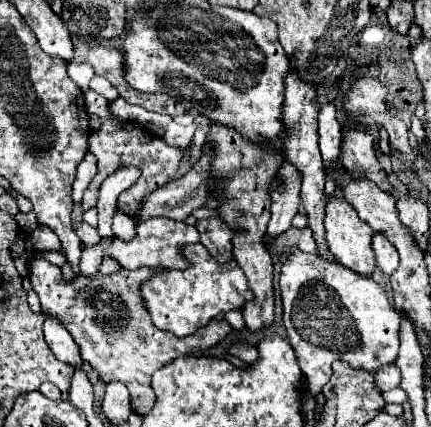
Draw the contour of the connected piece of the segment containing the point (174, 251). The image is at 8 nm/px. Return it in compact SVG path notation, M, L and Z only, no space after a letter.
M150 218L146 222L136 224L136 236L132 240L120 240L112 238L110 246L106 248L106 256L118 262L120 268L126 270L136 270L136 268L154 268L154 270L164 270L164 268L188 268L190 264L182 256L182 246L186 244L196 244L200 240L198 230L194 226L188 226L184 222L176 222L170 218Z

